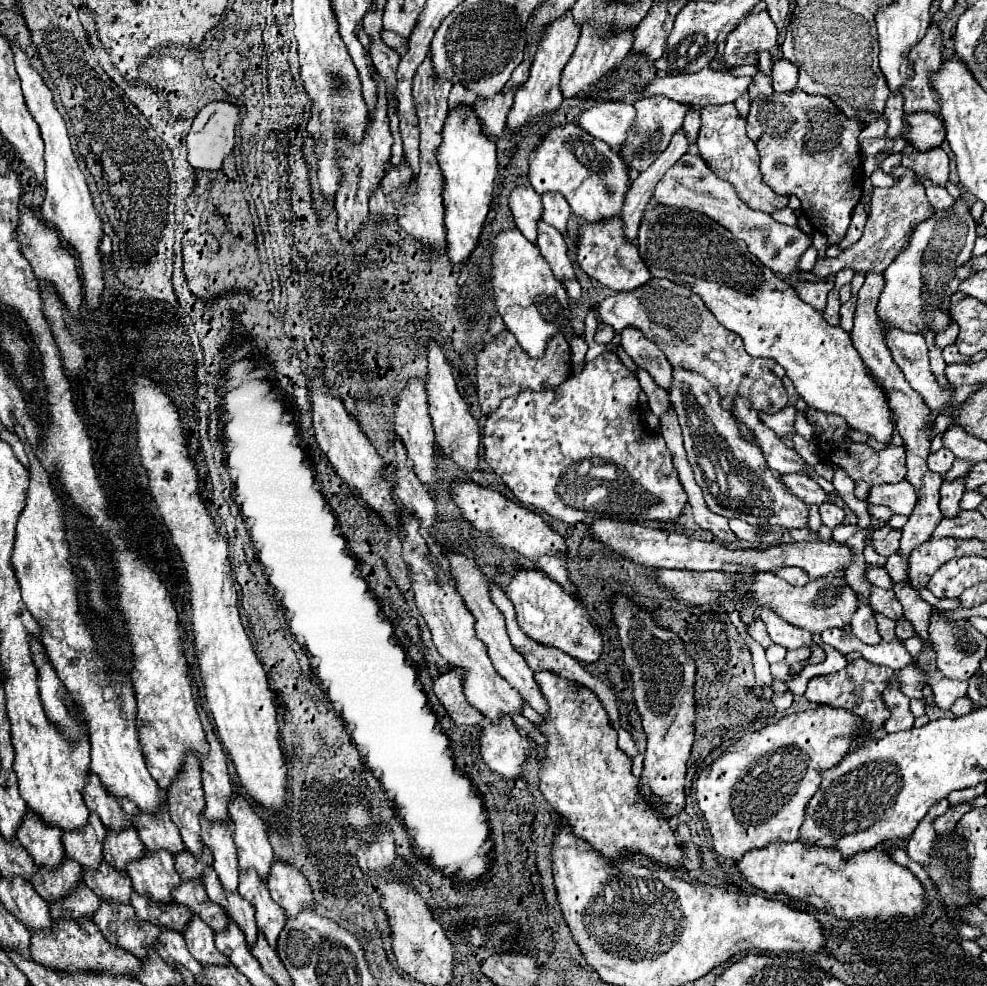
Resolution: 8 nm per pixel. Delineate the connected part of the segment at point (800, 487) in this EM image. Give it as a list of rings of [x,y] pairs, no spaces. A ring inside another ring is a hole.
[[[783,474],[781,482],[807,504],[821,506],[821,504],[831,502],[831,496],[813,478],[805,476],[805,474]]]

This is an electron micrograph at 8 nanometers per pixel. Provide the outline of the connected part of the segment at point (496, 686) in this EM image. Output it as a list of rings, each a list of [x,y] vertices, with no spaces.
[[[401,508],[401,518],[403,518],[405,534],[401,534],[399,538],[403,542],[403,560],[409,568],[417,608],[423,614],[431,634],[433,634],[433,644],[439,650],[439,654],[443,658],[447,658],[451,666],[465,670],[463,686],[465,686],[465,696],[467,696],[469,704],[475,706],[493,724],[499,722],[501,716],[511,716],[515,712],[523,712],[525,700],[521,698],[521,694],[515,688],[511,688],[503,678],[499,678],[499,674],[495,674],[491,660],[487,658],[487,648],[483,646],[483,642],[479,638],[475,638],[475,618],[471,618],[471,612],[467,610],[463,598],[459,598],[459,592],[449,582],[447,574],[441,572],[441,576],[437,580],[437,574],[429,566],[431,558],[429,558],[427,544],[425,544],[423,536],[419,534],[419,522],[413,518],[411,510],[407,510],[407,508]]]

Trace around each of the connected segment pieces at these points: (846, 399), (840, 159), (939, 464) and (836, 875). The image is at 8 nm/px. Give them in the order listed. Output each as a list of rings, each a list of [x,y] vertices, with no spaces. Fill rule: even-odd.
[[[655,204],[653,208],[647,206],[643,212],[637,244],[641,258],[655,278],[669,278],[673,282],[679,280],[681,284],[689,284],[689,288],[705,300],[715,318],[727,330],[733,330],[743,338],[745,350],[751,356],[777,360],[787,370],[787,376],[795,384],[799,396],[803,396],[803,400],[809,404],[809,408],[843,416],[851,428],[875,438],[885,446],[891,446],[895,426],[889,414],[889,402],[873,376],[867,374],[867,366],[859,358],[859,352],[853,348],[849,332],[845,332],[841,326],[831,326],[821,312],[803,302],[793,286],[787,286],[785,280],[771,274],[771,270],[767,270],[763,262],[747,252],[747,244],[743,240],[735,238],[729,230],[723,230],[723,226],[715,224],[711,218],[699,212],[685,210],[683,214],[683,210],[679,208]]]
[[[795,90],[789,94],[775,92],[773,96],[759,96],[753,100],[751,112],[747,116],[747,136],[759,148],[763,182],[777,194],[795,194],[801,200],[801,208],[807,220],[813,224],[815,230],[829,236],[829,244],[841,242],[851,222],[851,210],[855,208],[855,204],[859,204],[863,194],[861,156],[857,146],[857,136],[861,130],[863,126],[859,126],[857,120],[845,118],[829,98],[811,96],[803,90]]]
[[[941,448],[941,450],[933,452],[933,454],[929,454],[927,466],[929,466],[929,470],[933,470],[933,472],[945,474],[945,472],[953,466],[953,462],[955,462],[955,456],[951,454],[951,450],[949,450],[949,448]]]
[[[799,840],[795,842],[775,842],[763,850],[751,850],[747,852],[741,862],[737,862],[739,872],[743,878],[765,890],[765,892],[785,892],[791,898],[803,900],[823,912],[829,912],[837,918],[855,918],[855,916],[921,916],[927,908],[927,898],[921,882],[913,876],[911,870],[899,866],[887,852],[883,850],[867,850],[863,854],[853,854],[851,858],[843,858],[839,850],[829,850],[821,846],[803,844]]]

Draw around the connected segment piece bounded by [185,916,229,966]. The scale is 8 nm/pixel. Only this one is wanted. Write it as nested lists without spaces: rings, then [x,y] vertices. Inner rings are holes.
[[[193,916],[185,930],[185,942],[191,956],[203,966],[229,966],[229,958],[215,946],[215,932],[197,916]]]

